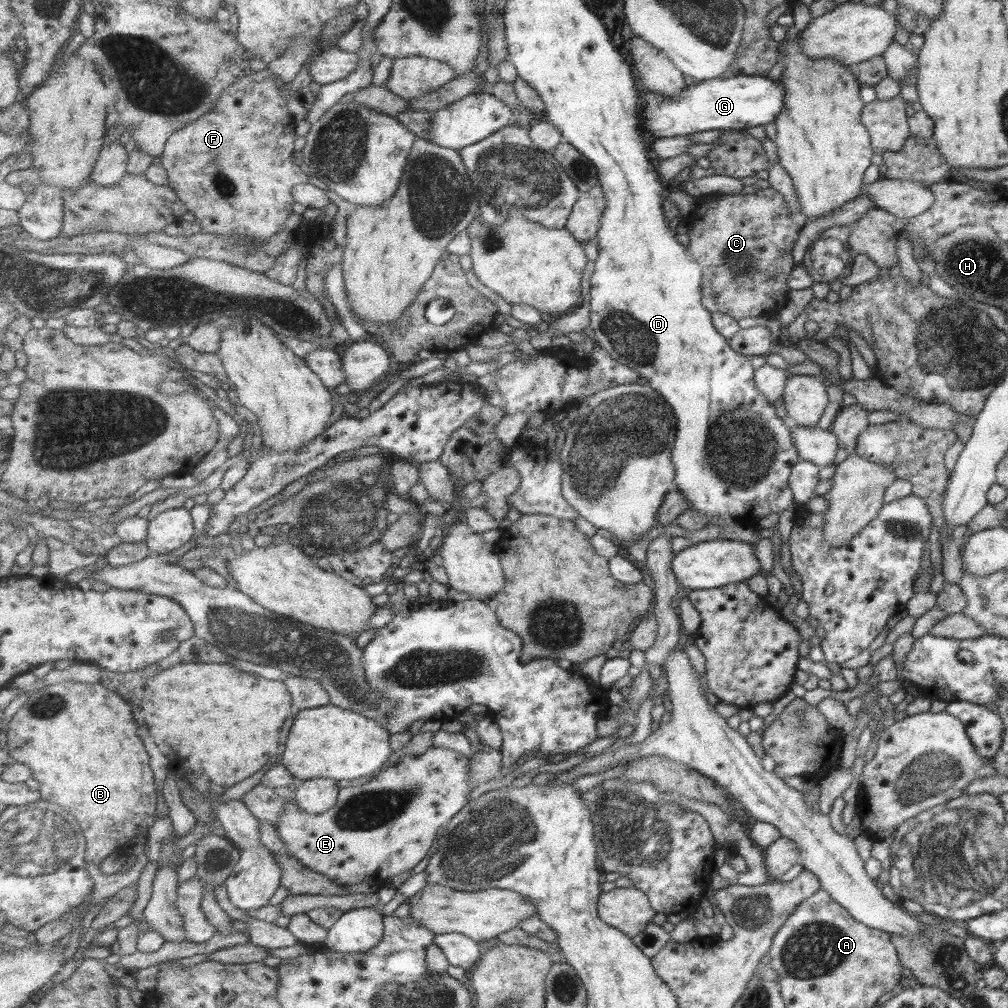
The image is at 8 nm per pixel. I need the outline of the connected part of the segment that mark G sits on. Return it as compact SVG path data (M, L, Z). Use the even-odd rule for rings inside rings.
M738 75L733 77L720 77L710 80L696 81L696 84L688 87L680 96L667 97L660 93L647 90L645 100L647 107L644 108L645 130L648 134L656 138L672 138L673 136L686 136L704 132L704 130L746 130L748 127L758 126L759 124L768 124L780 114L784 87L781 85L781 79L772 80L767 75Z

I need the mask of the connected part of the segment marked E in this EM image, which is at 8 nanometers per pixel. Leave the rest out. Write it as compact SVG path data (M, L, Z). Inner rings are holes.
M434 746L420 756L404 755L397 764L383 770L365 785L341 788L339 803L324 814L304 812L293 792L286 797L286 814L277 826L278 831L289 846L291 854L308 868L328 875L341 885L367 882L377 889L378 882L414 870L430 854L438 830L452 823L467 807L473 789L470 760L472 758L458 750Z

